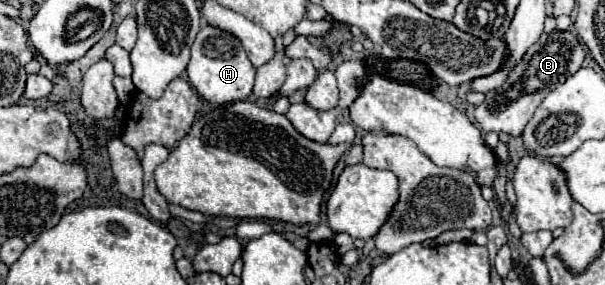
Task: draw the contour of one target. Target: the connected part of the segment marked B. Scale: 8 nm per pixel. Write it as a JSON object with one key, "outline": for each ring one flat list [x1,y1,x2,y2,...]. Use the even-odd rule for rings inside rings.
{"outline":[[551,31,543,33,539,41,529,47,529,51,523,55,521,63,509,73,509,79,503,83,501,91,489,91,485,97,485,103,481,103,475,109,475,119,481,123,483,131,495,131,495,133,507,133,507,135,521,135,525,125,531,121,535,109,543,103,543,99,561,83,565,83,567,77,571,77,575,71,581,69,585,61,585,49,581,47,577,35,573,31]]}

